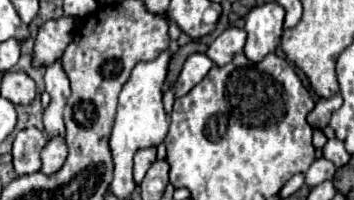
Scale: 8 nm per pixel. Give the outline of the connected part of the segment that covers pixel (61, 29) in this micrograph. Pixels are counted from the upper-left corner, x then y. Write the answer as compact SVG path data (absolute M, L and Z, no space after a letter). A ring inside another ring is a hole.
M62 16L56 20L44 22L34 40L32 66L48 68L54 62L58 62L62 58L66 46L72 42L74 34L76 34L76 18Z

